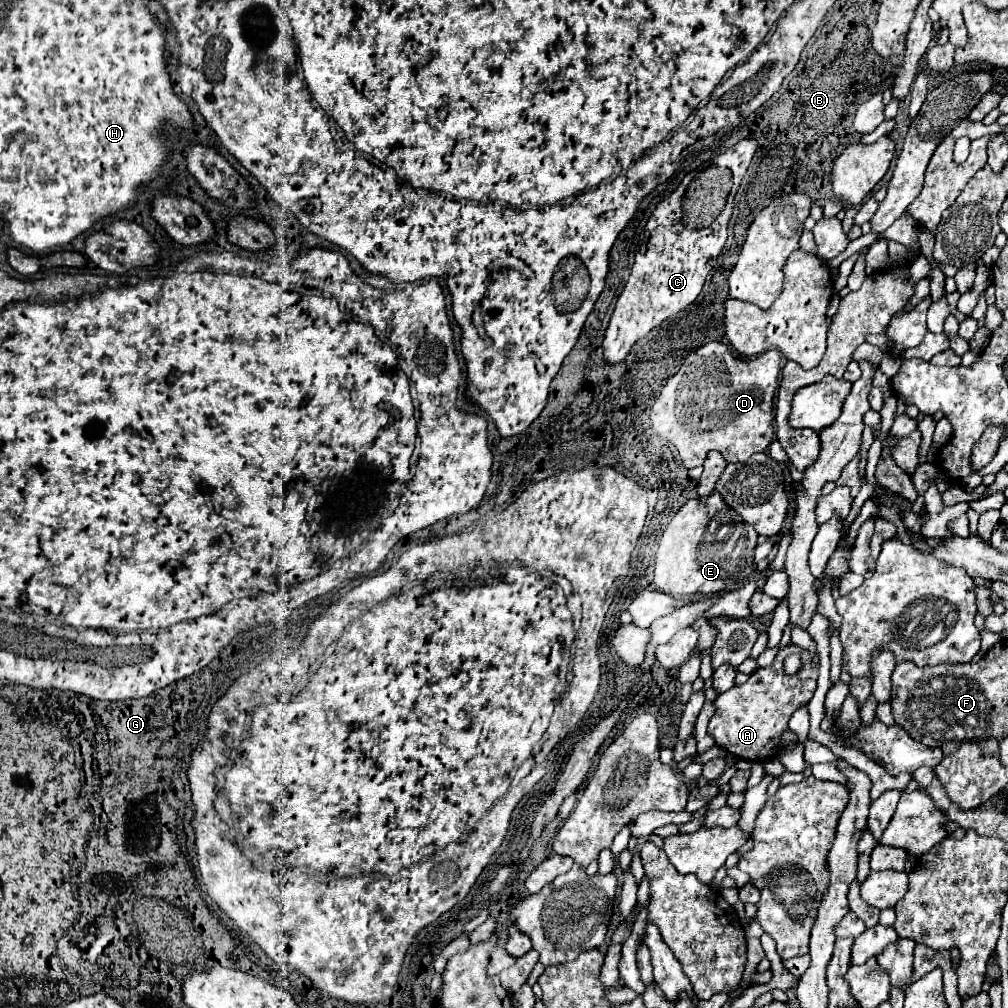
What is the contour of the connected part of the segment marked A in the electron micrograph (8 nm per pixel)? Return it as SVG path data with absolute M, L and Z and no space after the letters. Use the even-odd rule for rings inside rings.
M796 644L780 648L776 660L766 668L756 668L748 682L742 686L734 686L728 692L720 694L714 700L714 716L708 722L708 734L714 736L716 746L728 750L732 756L748 760L748 762L766 762L780 752L782 734L788 730L790 716L806 706L816 690L818 678L818 654L812 654ZM790 654L802 656L802 670L796 676L786 676L782 670L782 662Z

